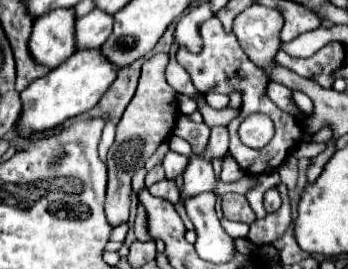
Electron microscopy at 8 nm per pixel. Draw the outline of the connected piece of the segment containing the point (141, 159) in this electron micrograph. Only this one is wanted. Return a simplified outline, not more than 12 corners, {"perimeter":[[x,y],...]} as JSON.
{"perimeter":[[169,55],[143,63],[107,153],[107,223],[129,219],[131,177],[173,133]]}

